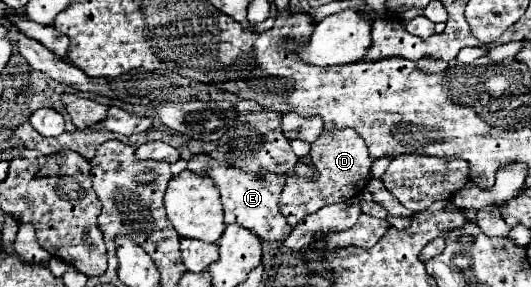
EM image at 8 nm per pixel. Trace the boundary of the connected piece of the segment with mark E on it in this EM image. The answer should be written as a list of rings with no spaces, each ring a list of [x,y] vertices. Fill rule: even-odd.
[[[215,159],[209,161],[207,175],[215,181],[215,185],[221,193],[221,203],[225,209],[225,223],[237,223],[241,227],[247,227],[261,239],[269,239],[269,241],[285,239],[291,233],[291,227],[287,225],[287,221],[283,219],[283,215],[277,209],[277,197],[285,185],[287,175],[277,175],[277,173],[269,173],[269,171],[243,173],[243,171],[233,169],[227,163],[221,163]]]

